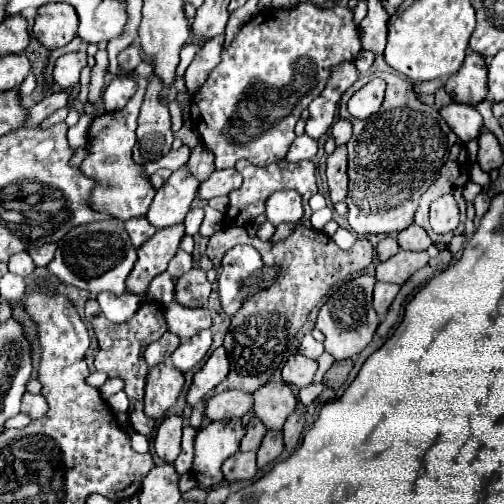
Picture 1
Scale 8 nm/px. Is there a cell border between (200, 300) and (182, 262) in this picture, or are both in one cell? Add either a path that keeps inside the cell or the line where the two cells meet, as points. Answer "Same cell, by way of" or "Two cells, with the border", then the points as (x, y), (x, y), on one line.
Two cells, with the border (176, 280), (182, 277), (182, 275), (188, 273), (188, 271), (191, 271), (196, 265)

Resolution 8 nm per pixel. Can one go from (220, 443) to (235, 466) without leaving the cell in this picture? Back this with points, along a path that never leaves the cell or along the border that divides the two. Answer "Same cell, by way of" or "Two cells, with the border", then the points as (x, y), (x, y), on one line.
Two cells, with the border (225, 483), (223, 471), (221, 470), (222, 465), (230, 457), (232, 457), (234, 453), (237, 453), (240, 450)

